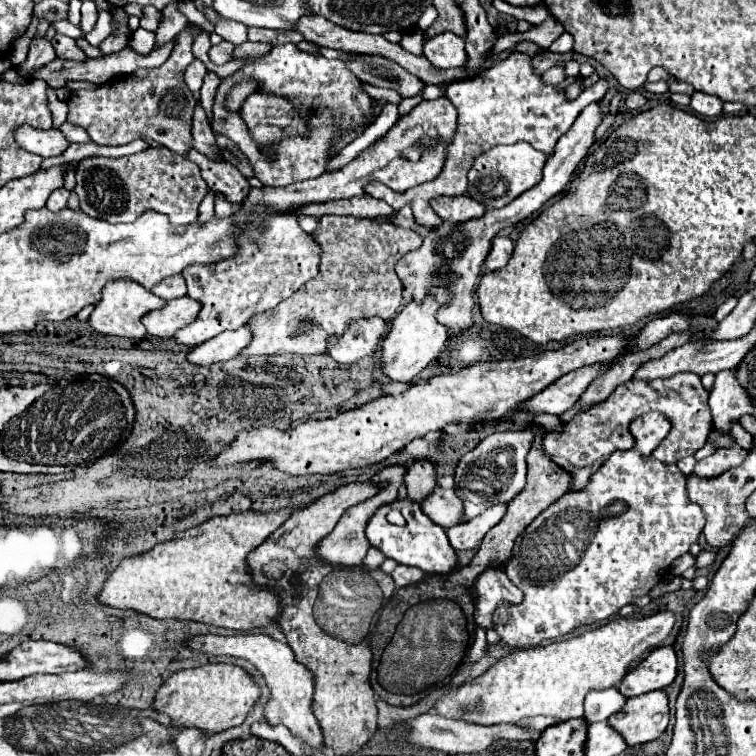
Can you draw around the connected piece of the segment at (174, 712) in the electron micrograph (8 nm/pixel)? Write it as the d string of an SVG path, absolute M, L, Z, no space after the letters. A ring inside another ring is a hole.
M204 665L198 669L182 669L170 675L156 691L152 709L160 715L168 715L170 725L176 729L196 727L204 735L214 735L236 727L244 721L246 713L258 699L258 685L254 679L236 665Z

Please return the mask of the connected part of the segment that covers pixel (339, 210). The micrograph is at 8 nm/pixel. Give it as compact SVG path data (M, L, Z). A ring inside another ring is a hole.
M352 197L352 199L336 199L336 201L326 201L320 205L302 205L292 211L292 215L310 215L310 217L322 217L322 215L352 215L352 217L392 217L396 211L380 199L374 197Z

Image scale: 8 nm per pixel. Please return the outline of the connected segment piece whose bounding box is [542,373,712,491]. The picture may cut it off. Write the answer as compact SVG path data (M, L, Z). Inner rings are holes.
M676 373L668 379L654 379L654 381L626 381L620 383L612 397L602 401L600 405L592 407L586 413L576 415L570 423L562 425L562 431L548 431L542 439L542 447L546 455L560 465L566 473L572 475L572 483L568 491L582 491L586 489L590 477L600 469L600 465L614 453L622 449L632 449L634 439L628 433L628 425L642 413L660 411L664 413L672 429L666 439L658 445L652 453L654 459L662 463L676 463L682 457L694 455L708 439L712 431L712 413L708 407L708 391L702 387L700 377L696 373Z

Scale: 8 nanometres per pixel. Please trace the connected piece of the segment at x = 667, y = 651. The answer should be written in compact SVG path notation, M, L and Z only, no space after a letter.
M658 647L644 661L640 661L632 671L628 671L618 691L630 699L648 691L666 689L676 677L676 665L678 661L674 649Z

